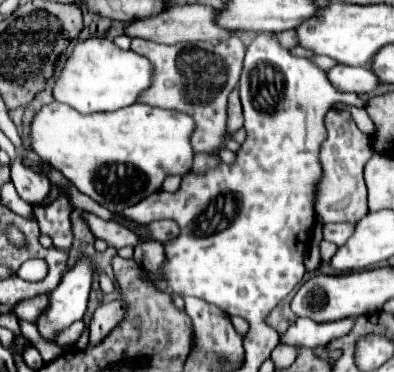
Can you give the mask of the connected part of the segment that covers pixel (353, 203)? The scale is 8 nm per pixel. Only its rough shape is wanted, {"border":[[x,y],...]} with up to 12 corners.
{"border":[[347,110],[325,116],[317,220],[367,214],[363,168],[375,154]]}

